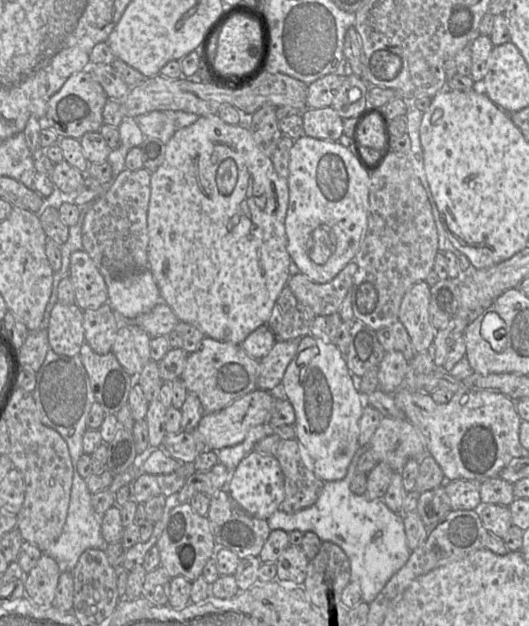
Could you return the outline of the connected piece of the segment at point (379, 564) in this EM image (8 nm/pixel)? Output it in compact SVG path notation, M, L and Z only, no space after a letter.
M359 446L343 479L325 482L319 498L312 506L293 513L278 510L267 522L271 530L312 532L322 542L338 545L350 561L351 583L357 583L363 601L371 603L389 579L405 565L412 551L407 546L403 514L392 512L382 499L356 495L350 489L358 461L365 449Z

